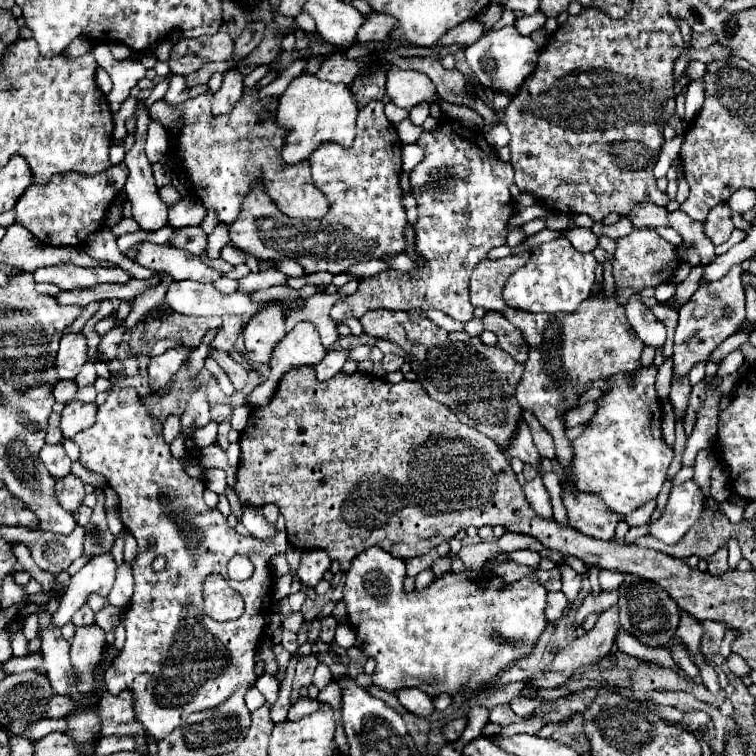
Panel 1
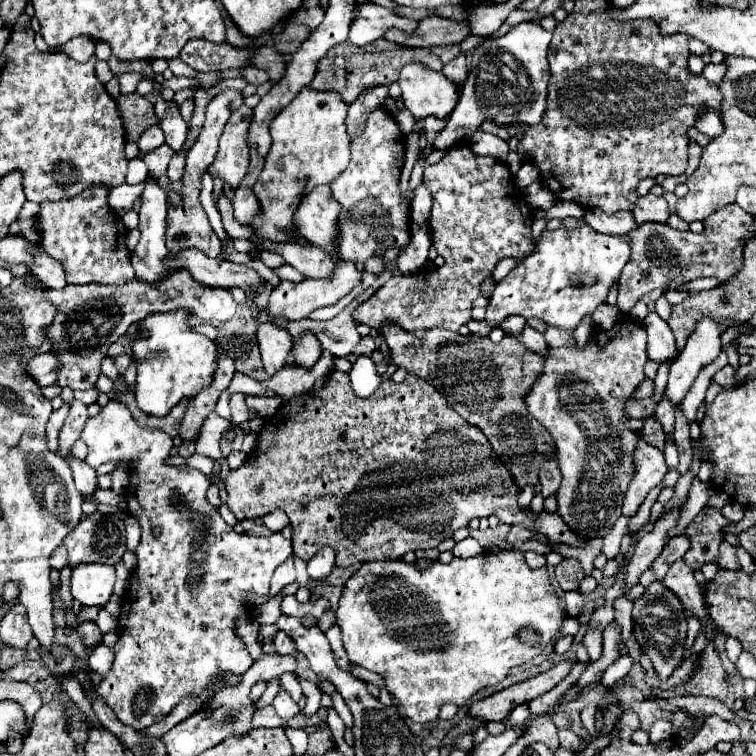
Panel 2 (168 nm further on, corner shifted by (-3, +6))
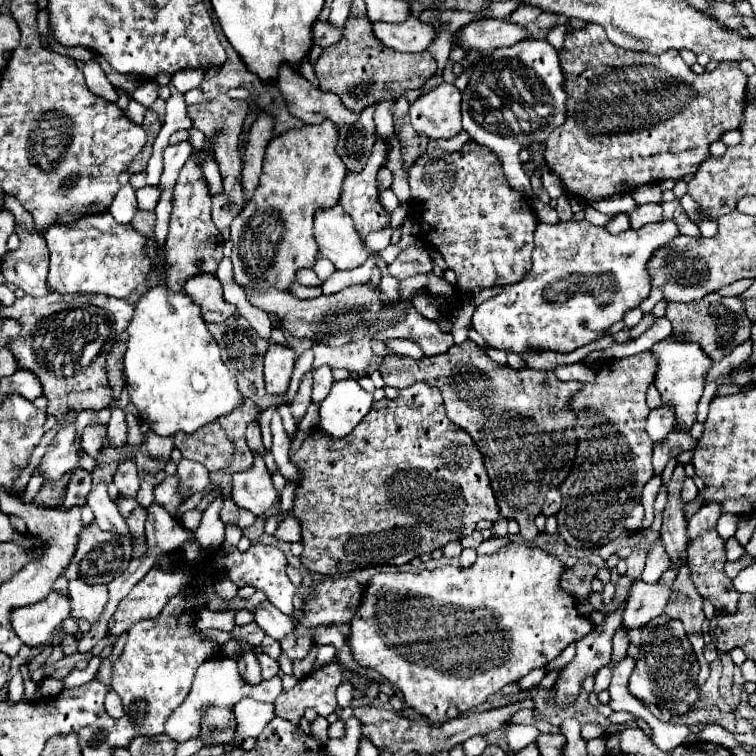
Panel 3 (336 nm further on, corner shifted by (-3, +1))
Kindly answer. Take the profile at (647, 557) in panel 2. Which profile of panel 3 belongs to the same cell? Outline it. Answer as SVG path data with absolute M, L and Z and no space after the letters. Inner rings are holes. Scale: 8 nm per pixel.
M625 602L619 604L619 608L607 612L603 624L593 626L593 632L589 632L577 642L577 654L561 670L561 676L555 686L555 698L559 706L569 706L575 700L583 684L583 678L589 674L595 674L601 666L609 662L611 640L615 630L621 626L623 610L625 610Z

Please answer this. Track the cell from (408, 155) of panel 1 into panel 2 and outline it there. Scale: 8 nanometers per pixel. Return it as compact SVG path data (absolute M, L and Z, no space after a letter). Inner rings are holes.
M535 21L519 23L507 35L481 43L473 53L471 73L469 73L467 81L463 83L461 99L459 99L447 127L437 135L437 139L433 143L435 149L451 149L457 143L465 143L481 127L483 121L493 121L497 127L509 127L509 125L527 125L529 127L529 125L541 123L541 117L547 107L547 85L549 85L549 77L551 77L549 61L547 61L549 43L551 43L551 33L545 31ZM505 65L509 65L513 69L513 73L525 73L525 75L521 75L521 77L519 75L505 75Z

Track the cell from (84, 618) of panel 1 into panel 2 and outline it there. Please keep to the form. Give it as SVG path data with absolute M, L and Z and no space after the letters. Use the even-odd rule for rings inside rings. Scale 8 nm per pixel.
M87 621L87 623L79 625L79 637L81 637L81 641L83 641L85 647L97 645L97 643L101 641L101 635L103 635L103 633L99 631L97 623L93 623L93 621Z

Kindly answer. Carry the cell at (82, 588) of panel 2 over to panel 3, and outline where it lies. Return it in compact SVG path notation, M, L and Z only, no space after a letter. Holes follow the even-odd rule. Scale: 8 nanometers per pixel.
M83 580L69 582L69 596L71 596L71 614L77 618L85 618L89 622L95 622L101 616L109 600L105 584L85 584Z

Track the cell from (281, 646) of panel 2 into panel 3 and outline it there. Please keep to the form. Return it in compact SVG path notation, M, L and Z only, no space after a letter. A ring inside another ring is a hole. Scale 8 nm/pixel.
M265 636L265 638L263 638L261 650L263 650L265 654L269 654L271 658L275 658L275 660L279 660L279 656L281 656L281 646L279 646L279 642L273 640L271 636Z

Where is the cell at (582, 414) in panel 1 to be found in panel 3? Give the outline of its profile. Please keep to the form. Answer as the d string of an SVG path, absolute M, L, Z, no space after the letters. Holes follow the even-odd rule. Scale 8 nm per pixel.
M711 292L689 304L669 302L665 316L673 324L671 338L683 336L685 342L697 342L705 350L705 354L713 360L721 360L737 344L745 342L751 336L751 322L747 322L747 316L743 320L743 298L739 296L725 298L725 296L719 296L717 292Z

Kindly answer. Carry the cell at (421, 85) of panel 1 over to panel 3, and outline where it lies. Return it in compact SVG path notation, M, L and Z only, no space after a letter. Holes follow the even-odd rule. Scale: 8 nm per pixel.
M439 84L409 106L411 126L429 138L453 138L461 132L461 92L453 84Z

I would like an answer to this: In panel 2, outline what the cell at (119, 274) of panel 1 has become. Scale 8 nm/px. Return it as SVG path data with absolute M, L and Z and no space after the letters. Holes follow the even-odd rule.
M37 243L37 251L33 255L33 261L29 265L29 271L35 273L35 277L47 287L47 289L63 289L67 285L63 267L59 261L49 257L41 243Z

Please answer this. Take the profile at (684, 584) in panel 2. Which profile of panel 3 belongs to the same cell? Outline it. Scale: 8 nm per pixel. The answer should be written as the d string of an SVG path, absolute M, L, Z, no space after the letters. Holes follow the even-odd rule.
M683 464L675 466L671 484L669 484L669 498L663 510L663 528L661 528L661 540L665 544L665 550L671 558L671 568L679 570L687 562L687 534L685 534L685 514L683 514L683 500L681 500L681 488L685 480L685 468Z

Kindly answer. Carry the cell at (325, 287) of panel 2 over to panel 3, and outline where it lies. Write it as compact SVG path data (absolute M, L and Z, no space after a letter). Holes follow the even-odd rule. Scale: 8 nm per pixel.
M407 246L397 256L397 262L389 264L387 268L389 268L389 274L393 274L397 280L403 280L403 278L409 278L413 274L431 272L433 270L433 260L427 256L427 252L421 246Z

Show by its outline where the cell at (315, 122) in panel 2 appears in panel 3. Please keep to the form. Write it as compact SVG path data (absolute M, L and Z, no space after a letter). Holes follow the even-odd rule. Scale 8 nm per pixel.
M333 122L291 128L271 138L259 188L231 222L231 260L237 284L251 284L259 290L269 286L289 290L295 282L295 270L315 264L317 242L313 238L313 214L317 208L337 204L347 174L343 160L335 152L337 140L339 130Z

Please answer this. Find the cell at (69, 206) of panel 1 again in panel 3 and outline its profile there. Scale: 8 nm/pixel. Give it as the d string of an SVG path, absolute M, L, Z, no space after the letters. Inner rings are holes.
M87 214L71 224L53 224L43 238L51 250L49 286L59 294L81 292L127 298L151 270L143 256L147 238L135 232L131 224L117 224L111 214Z

